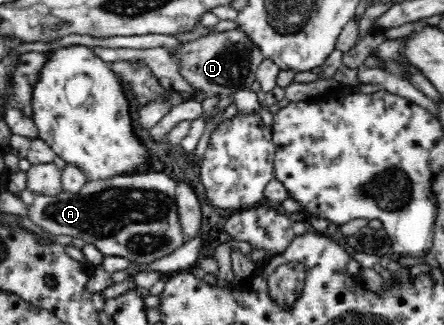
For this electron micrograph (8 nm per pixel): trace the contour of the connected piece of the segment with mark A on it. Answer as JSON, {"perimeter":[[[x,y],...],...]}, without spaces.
{"perimeter":[[[138,173],[114,176],[107,180],[92,180],[79,193],[63,191],[52,197],[24,189],[20,191],[19,198],[28,208],[28,218],[42,229],[54,235],[81,237],[86,243],[92,243],[105,257],[124,257],[137,264],[150,264],[169,255],[187,240],[179,222],[176,187],[176,181],[164,173]]]}

